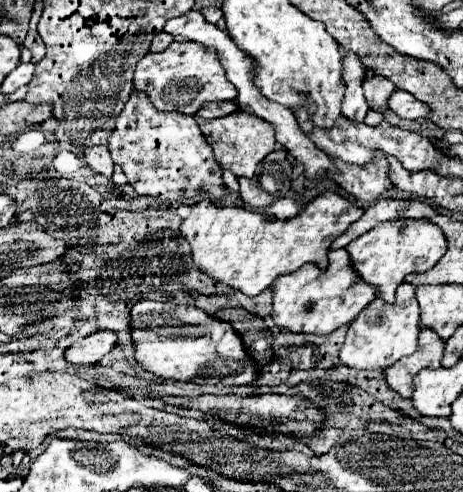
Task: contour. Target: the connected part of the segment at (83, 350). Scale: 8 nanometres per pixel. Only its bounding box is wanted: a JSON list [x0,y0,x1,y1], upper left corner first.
[66,331,116,365]

